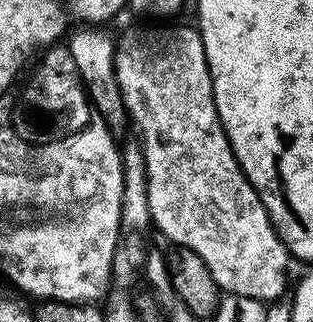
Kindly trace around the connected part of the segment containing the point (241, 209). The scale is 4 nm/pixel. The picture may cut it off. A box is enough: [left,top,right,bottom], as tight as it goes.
[115,22,289,302]

